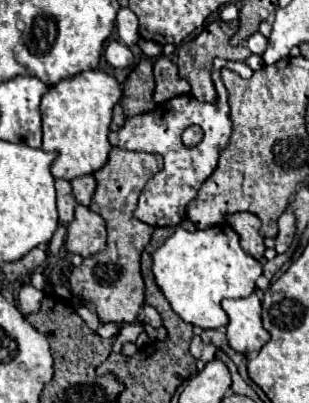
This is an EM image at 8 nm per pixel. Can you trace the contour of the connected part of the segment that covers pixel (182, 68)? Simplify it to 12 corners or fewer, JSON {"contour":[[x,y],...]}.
{"contour":[[212,21],[176,51],[176,65],[198,101],[217,99],[216,57],[246,61],[230,45],[238,21]]}

